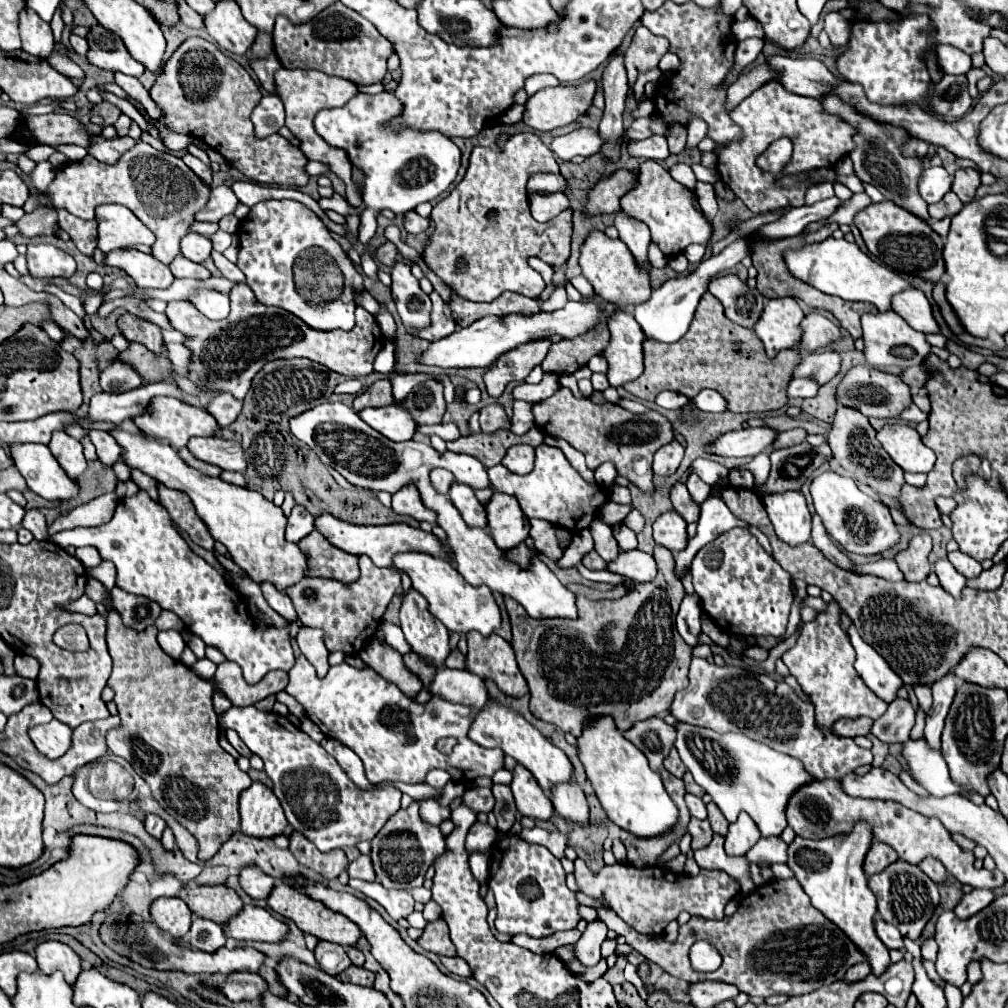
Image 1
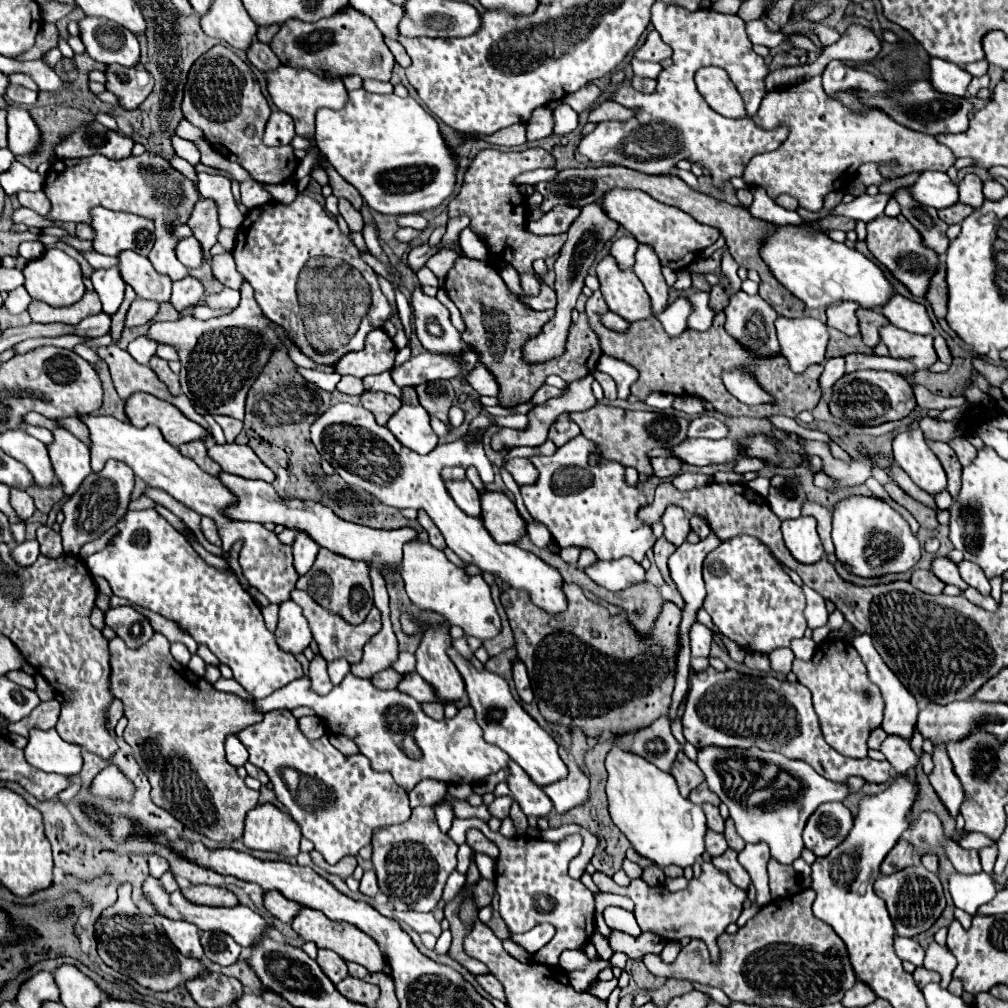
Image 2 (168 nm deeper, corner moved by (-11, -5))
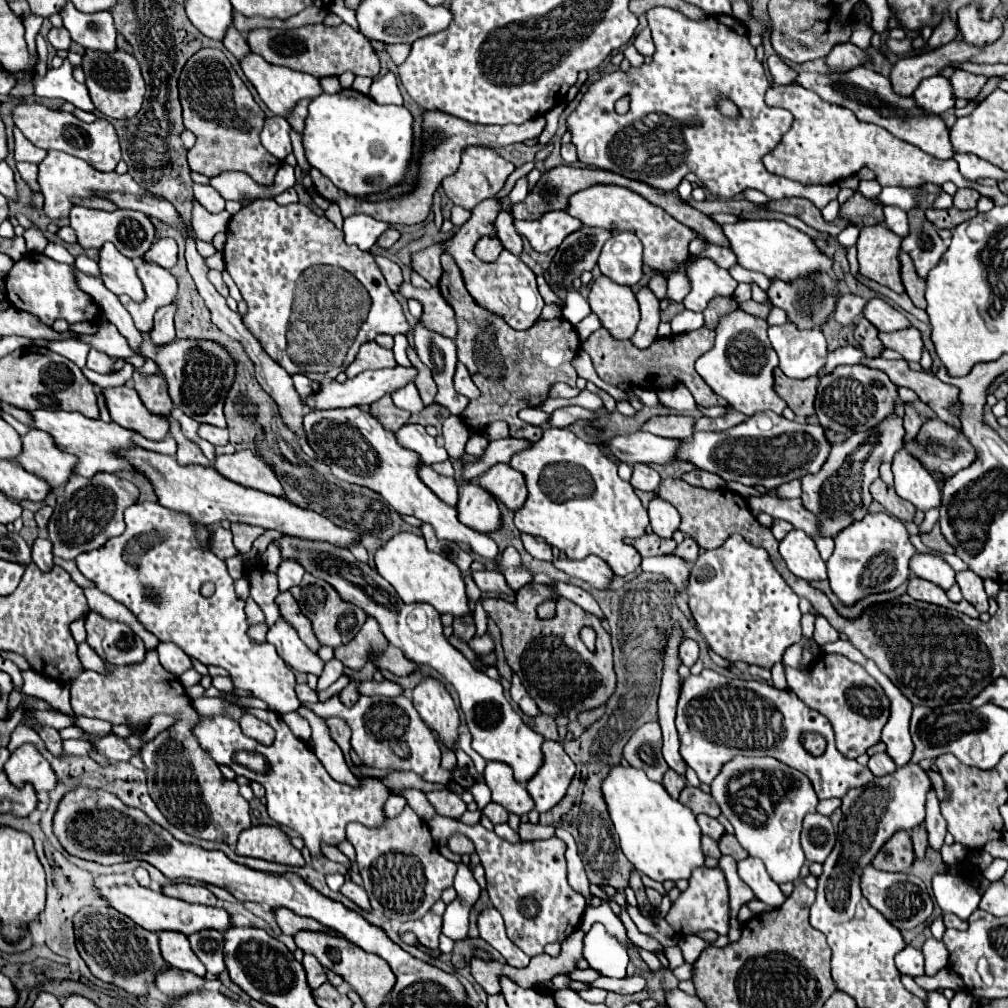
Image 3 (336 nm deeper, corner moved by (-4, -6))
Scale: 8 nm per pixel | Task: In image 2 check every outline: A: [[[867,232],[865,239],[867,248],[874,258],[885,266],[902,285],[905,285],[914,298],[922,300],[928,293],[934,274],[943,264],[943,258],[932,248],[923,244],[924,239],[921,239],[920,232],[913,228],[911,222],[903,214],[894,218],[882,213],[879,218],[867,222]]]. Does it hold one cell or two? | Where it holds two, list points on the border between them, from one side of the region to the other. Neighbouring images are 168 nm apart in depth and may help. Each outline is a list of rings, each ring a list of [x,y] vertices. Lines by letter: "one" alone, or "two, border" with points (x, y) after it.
A: one

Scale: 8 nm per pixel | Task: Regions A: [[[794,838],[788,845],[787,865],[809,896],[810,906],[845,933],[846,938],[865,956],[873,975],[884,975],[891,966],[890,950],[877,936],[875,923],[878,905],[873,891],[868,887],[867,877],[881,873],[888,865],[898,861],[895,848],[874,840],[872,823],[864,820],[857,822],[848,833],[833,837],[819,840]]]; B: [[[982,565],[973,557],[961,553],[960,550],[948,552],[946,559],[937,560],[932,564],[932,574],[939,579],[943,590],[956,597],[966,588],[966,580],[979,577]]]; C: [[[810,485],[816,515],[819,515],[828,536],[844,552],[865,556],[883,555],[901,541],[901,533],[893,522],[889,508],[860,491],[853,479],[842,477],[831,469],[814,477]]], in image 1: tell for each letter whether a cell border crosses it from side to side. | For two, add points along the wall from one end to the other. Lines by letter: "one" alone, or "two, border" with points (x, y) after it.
A: two, border (874, 840), (870, 844), (862, 864), (863, 872), (867, 876)
B: two, border (946, 559), (957, 569), (966, 579)
C: one

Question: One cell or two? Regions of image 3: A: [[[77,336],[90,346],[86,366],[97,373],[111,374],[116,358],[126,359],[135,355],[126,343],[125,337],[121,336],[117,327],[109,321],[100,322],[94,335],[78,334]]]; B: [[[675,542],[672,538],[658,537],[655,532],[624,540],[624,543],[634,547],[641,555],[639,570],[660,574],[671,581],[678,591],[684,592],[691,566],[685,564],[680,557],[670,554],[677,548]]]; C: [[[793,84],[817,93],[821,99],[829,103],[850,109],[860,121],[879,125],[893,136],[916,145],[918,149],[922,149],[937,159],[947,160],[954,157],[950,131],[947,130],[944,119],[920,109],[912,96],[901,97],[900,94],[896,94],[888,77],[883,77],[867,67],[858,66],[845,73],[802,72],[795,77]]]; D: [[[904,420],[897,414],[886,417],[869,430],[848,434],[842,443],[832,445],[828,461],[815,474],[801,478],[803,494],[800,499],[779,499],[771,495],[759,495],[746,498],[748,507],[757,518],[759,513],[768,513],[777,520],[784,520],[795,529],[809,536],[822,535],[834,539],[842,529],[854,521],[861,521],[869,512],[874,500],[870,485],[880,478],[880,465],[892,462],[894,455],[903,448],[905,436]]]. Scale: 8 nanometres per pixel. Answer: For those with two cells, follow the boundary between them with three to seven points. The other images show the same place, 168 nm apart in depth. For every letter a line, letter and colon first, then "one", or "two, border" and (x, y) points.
A: two, border (90, 348), (100, 349), (114, 359)
B: two, border (669, 554), (655, 555), (642, 558)
C: one
D: two, border (801, 498), (801, 503), (814, 516), (820, 534)

